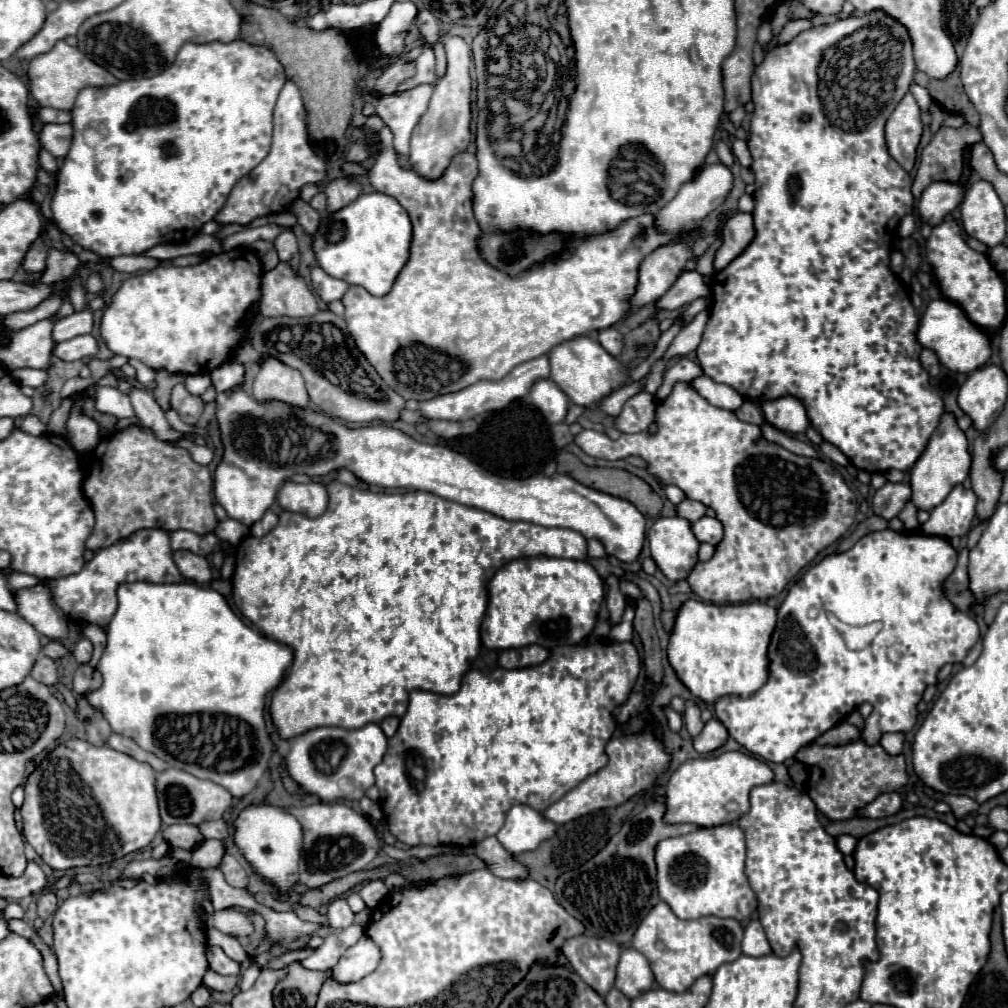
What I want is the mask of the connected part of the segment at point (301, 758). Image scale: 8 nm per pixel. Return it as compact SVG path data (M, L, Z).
M367 724L357 730L345 730L345 728L315 728L309 730L297 738L291 740L291 750L285 758L287 772L291 778L301 786L301 790L309 796L317 796L321 802L337 802L337 800L361 800L365 796L365 790L375 784L373 768L377 762L381 762L387 748L387 738L379 724Z

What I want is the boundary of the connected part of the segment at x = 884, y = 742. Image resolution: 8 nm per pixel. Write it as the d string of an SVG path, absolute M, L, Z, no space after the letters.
M887 732L881 736L881 746L889 752L889 754L899 754L903 750L903 742L905 742L905 734L903 732Z

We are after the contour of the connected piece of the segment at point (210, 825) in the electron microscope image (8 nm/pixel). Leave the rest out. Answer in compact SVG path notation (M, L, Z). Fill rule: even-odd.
M213 820L213 822L203 822L199 824L199 830L205 838L217 838L217 840L223 840L229 832L227 824L223 820Z

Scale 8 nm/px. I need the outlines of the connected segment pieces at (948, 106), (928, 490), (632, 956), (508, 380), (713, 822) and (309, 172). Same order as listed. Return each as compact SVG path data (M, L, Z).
M917 72L915 82L929 88L933 100L937 104L941 104L945 110L949 110L953 114L963 114L971 126L975 126L975 128L979 126L979 114L977 114L975 106L969 102L969 98L963 94L957 74L949 74L945 80L933 84L933 80L929 80L925 74Z
M943 414L939 428L933 432L923 454L911 468L909 484L913 490L911 502L915 504L915 508L929 512L935 506L939 506L949 496L953 486L961 484L969 476L969 466L971 466L971 456L967 452L967 438L963 430L959 430L953 414Z
M635 948L623 950L617 966L615 988L619 988L627 998L637 998L653 986L653 972L647 958Z
M539 356L535 360L529 360L525 364L519 364L517 368L513 368L501 382L477 382L465 390L459 390L459 392L453 392L453 394L445 394L445 396L437 396L433 400L427 400L427 402L421 402L419 404L419 412L433 420L433 418L443 418L443 420L469 420L469 418L475 418L477 414L483 414L483 412L495 412L495 410L503 410L509 402L517 400L517 398L523 398L525 394L529 394L531 386L539 380L545 380L549 378L551 374L551 366L549 366L549 358L547 356Z
M725 752L721 756L715 756L715 758L687 760L685 764L681 764L671 774L671 778L665 786L665 816L663 816L663 822L665 824L689 822L689 824L707 826L707 828L737 822L743 814L749 812L749 792L751 792L751 788L761 786L761 784L769 784L769 782L773 782L771 768L765 762L761 762L759 758L743 754L743 752Z
M287 80L283 86L277 106L275 106L275 116L273 116L273 144L271 152L267 158L253 168L229 194L229 200L225 208L217 214L215 222L219 224L251 224L255 218L273 214L273 212L283 212L291 208L291 202L297 200L299 190L305 184L317 184L327 176L327 164L323 158L319 158L311 144L309 144L309 130L307 130L307 112L301 100L299 88Z

